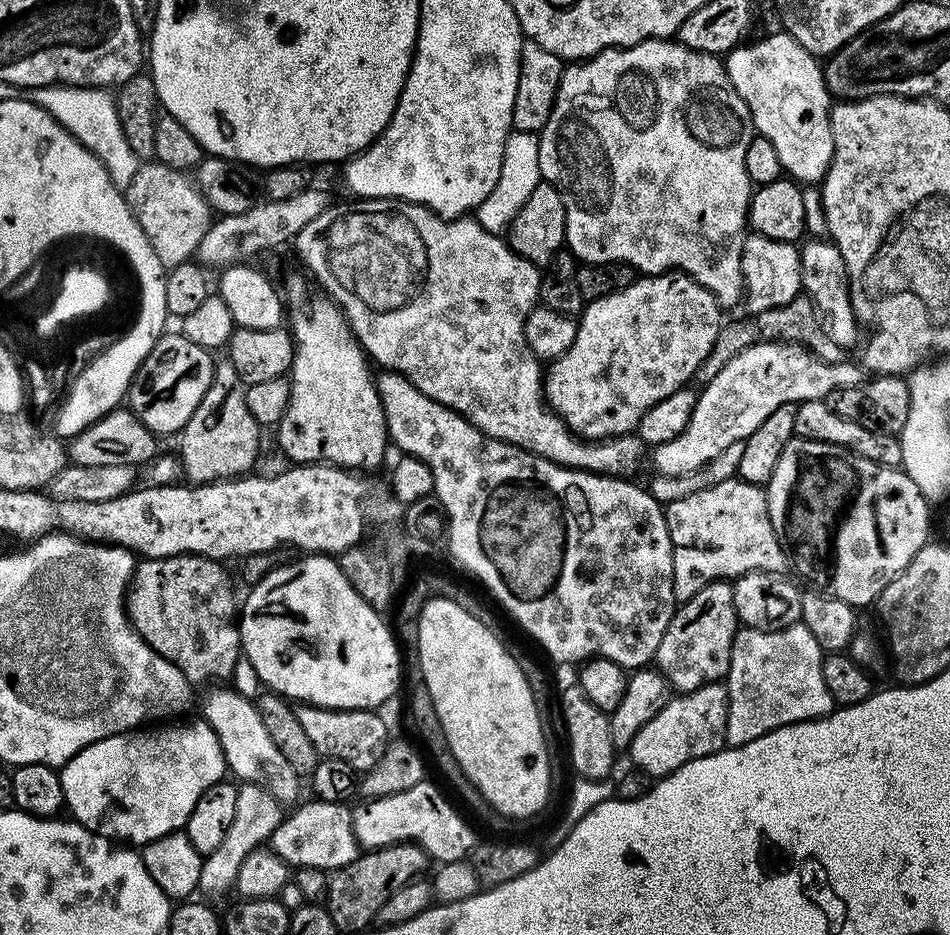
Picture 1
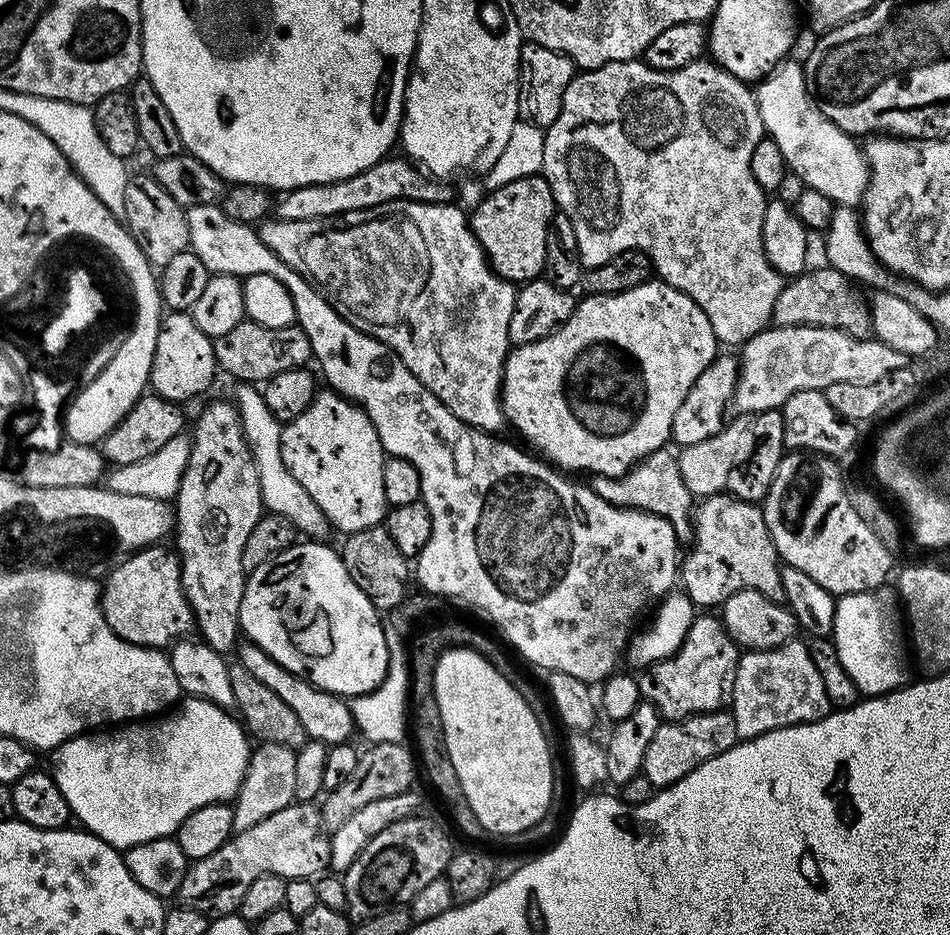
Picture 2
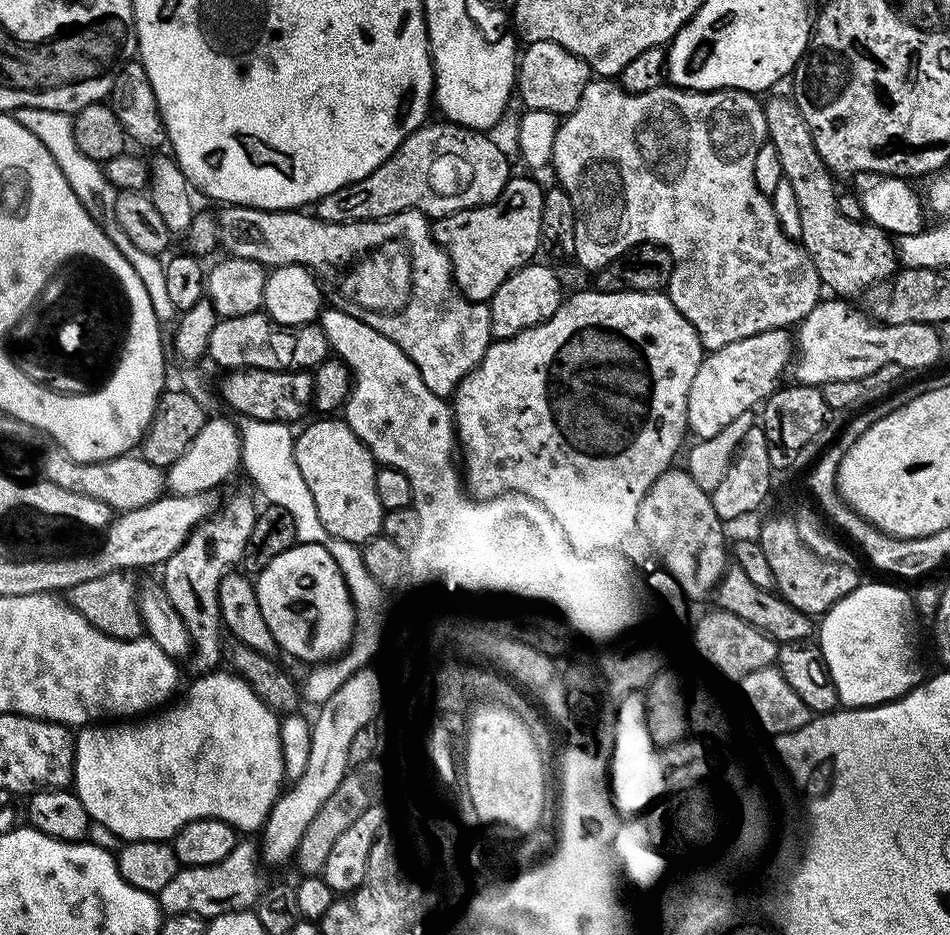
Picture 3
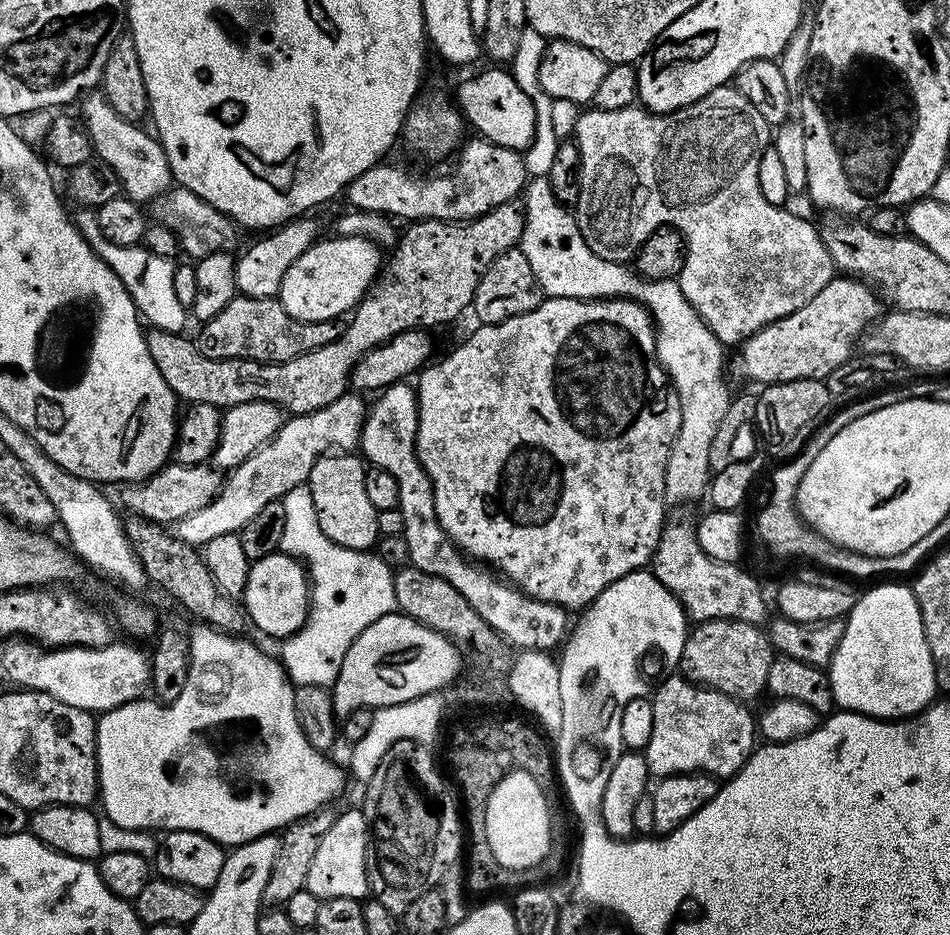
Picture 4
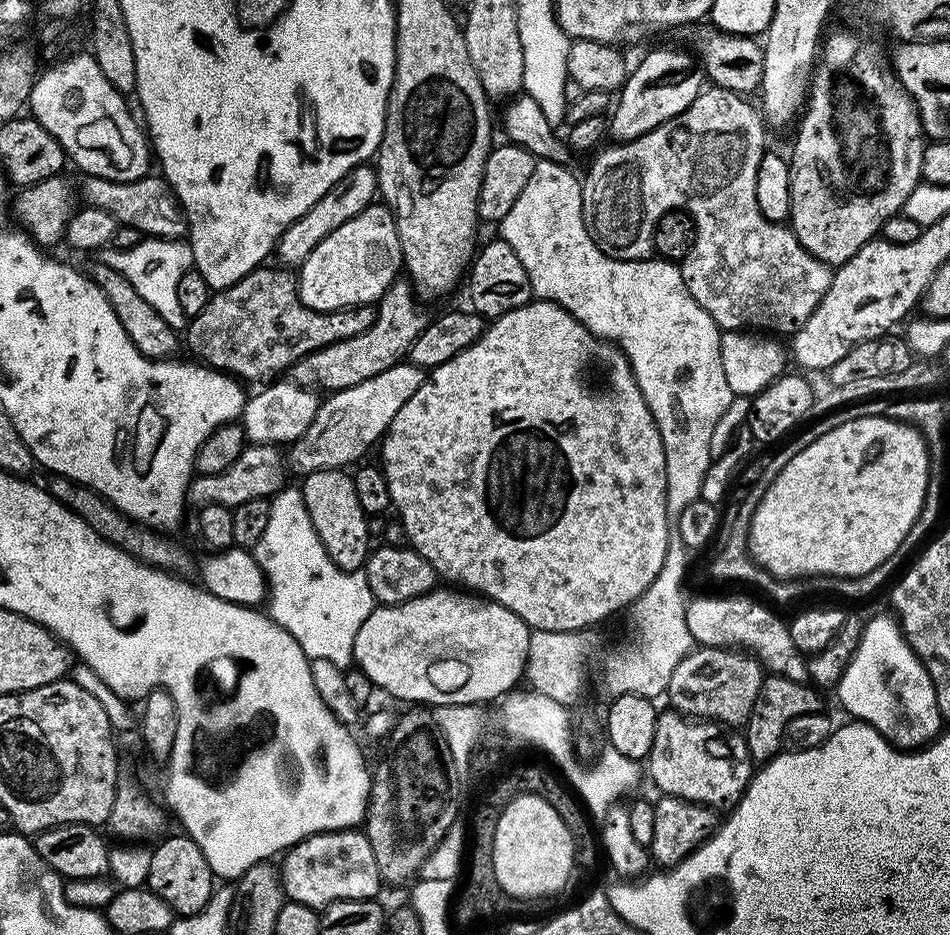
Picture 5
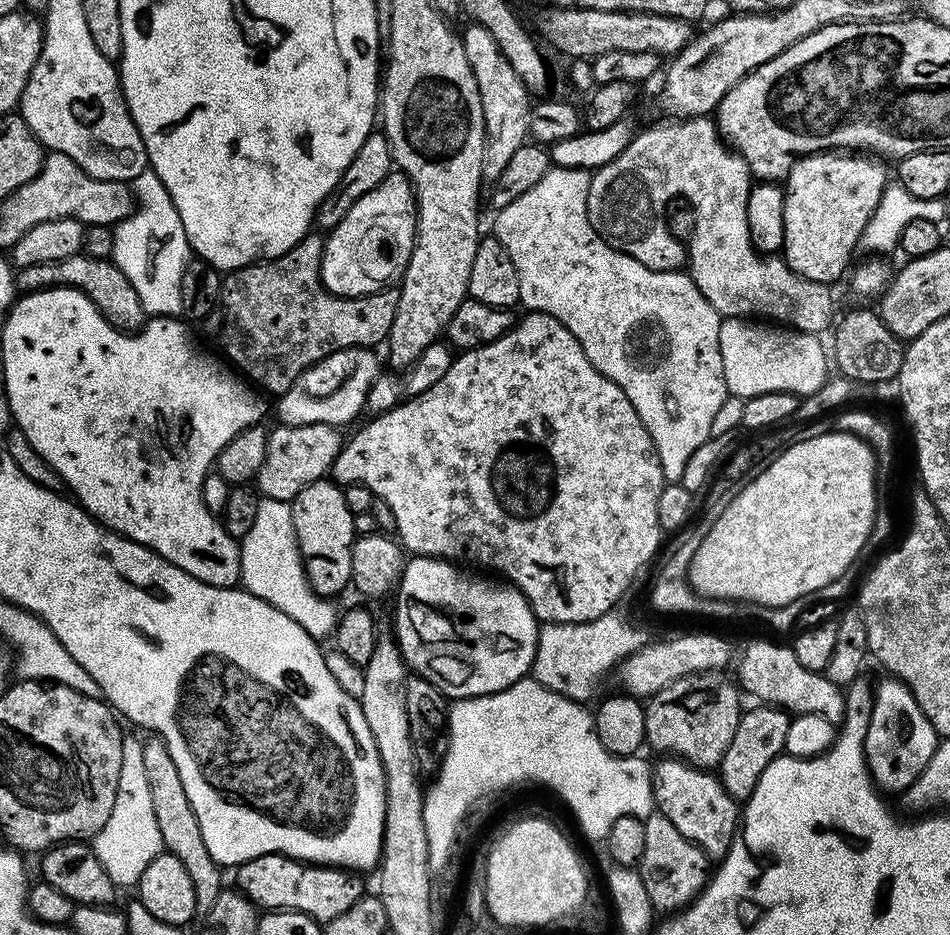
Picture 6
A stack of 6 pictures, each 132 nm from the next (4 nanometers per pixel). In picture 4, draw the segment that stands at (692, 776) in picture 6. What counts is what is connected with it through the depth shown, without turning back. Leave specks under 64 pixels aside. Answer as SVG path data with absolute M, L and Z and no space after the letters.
M679 674L665 675L651 693L654 710L654 731L650 742L642 749L644 761L653 777L677 776L683 772L704 772L708 776L733 776L748 761L758 744L758 720L747 703L730 698L713 688L691 684Z

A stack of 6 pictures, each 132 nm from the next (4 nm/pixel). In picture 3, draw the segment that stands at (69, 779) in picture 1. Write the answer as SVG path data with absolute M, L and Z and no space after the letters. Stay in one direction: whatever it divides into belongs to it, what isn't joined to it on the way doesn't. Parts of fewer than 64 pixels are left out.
M213 670L197 675L195 677L197 680L189 686L188 693L180 701L177 699L171 706L165 707L147 718L121 723L124 724L121 728L84 726L75 733L74 791L76 797L82 802L82 806L86 806L89 817L95 823L97 820L102 827L109 828L116 836L121 836L119 839L124 842L129 840L168 842L176 835L179 828L195 820L221 820L241 833L252 831L255 833L257 830L263 829L268 811L272 809L272 804L282 788L282 783L280 784L280 768L282 769L282 754L279 750L280 720L277 713L273 712L271 708L267 708L258 698L258 694L254 694L254 690L250 690L248 683L240 676L231 670L220 671Z

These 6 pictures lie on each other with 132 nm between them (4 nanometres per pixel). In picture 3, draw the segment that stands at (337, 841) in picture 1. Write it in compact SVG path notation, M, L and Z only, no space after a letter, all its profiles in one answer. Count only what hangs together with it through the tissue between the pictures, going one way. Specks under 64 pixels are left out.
M237 842L234 850L222 862L214 862L214 866L181 867L162 886L158 893L158 903L161 913L170 916L181 916L190 913L192 916L211 918L221 916L224 912L239 912L252 906L257 899L256 860L258 848L255 843Z

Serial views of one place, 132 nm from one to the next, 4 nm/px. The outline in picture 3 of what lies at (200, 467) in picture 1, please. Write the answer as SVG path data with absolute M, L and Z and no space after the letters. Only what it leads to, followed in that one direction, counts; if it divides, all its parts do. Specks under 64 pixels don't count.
M236 496L222 508L197 524L196 529L162 565L166 598L170 598L170 606L174 606L178 618L182 618L182 626L186 628L190 641L190 661L200 674L213 671L221 663L222 625L217 588L224 575L243 561L246 538L250 538L250 530L254 528L258 504L248 496Z

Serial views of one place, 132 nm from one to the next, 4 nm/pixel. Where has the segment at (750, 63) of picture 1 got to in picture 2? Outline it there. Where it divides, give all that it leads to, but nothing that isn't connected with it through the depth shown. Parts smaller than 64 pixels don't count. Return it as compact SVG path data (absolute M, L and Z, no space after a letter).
M792 58L785 59L755 85L754 95L767 139L782 150L789 169L797 172L807 187L828 197L833 205L859 205L868 185L868 161L861 145L818 110L806 90L803 67Z

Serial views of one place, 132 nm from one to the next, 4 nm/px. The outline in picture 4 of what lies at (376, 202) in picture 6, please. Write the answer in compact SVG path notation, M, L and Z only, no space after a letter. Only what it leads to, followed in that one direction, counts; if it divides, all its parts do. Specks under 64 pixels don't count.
M337 235L335 239L317 239L315 244L311 244L305 250L302 258L298 258L298 262L294 262L294 266L290 266L290 270L286 270L286 278L282 278L278 299L281 306L286 310L286 314L290 314L290 318L298 318L302 322L335 320L343 317L343 312L345 314L351 313L373 287L374 281L377 279L376 271L379 268L381 271L382 268L381 249L373 240L368 240L365 236Z

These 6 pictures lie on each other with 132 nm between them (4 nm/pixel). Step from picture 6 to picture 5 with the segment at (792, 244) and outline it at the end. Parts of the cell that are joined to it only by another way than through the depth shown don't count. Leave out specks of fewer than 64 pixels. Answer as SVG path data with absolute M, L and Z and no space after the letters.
M836 32L829 40L827 37L811 72L812 85L806 88L806 103L788 166L790 227L805 252L823 264L839 266L854 258L883 224L903 209L906 198L921 183L926 137L912 95L900 85L889 61L874 45L859 40L854 33Z

